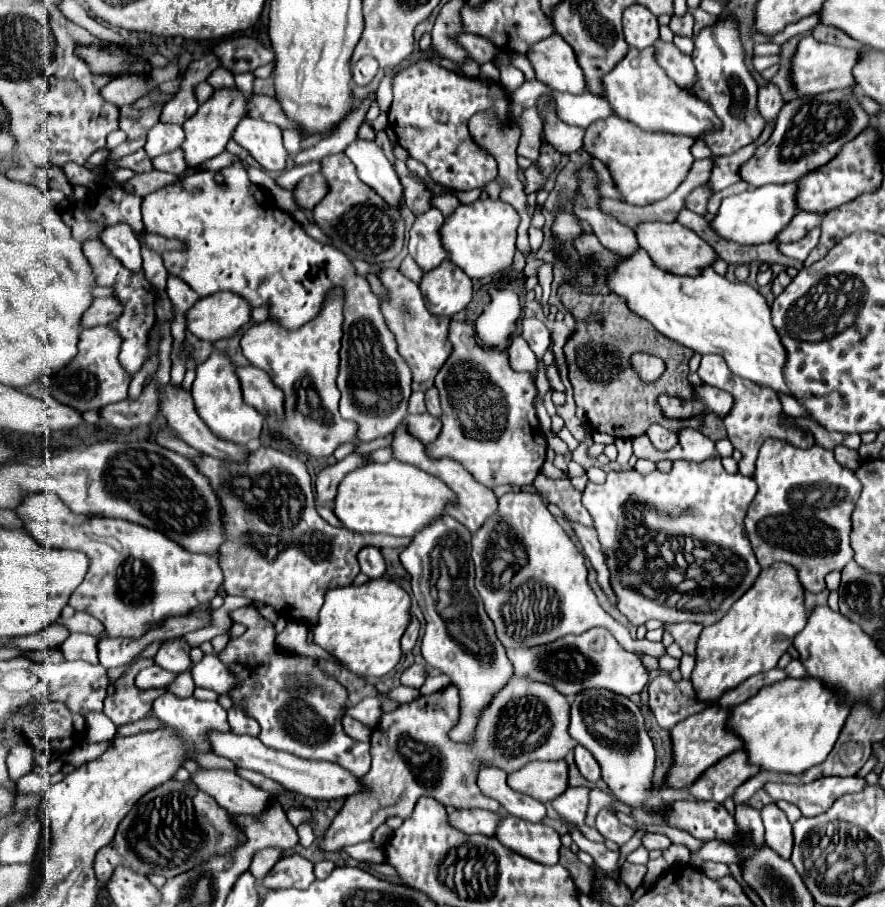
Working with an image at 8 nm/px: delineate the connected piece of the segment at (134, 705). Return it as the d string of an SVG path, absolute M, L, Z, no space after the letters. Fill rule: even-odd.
M136 658L128 664L128 670L124 672L124 676L120 676L114 686L116 692L112 696L108 696L104 700L104 714L116 724L130 724L130 722L138 722L142 718L148 716L152 702L166 690L148 690L148 692L140 692L134 684L136 676L140 670L152 666L154 660L152 658Z

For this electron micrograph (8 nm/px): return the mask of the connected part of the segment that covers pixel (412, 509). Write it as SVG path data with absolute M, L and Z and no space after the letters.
M398 460L368 464L346 474L334 498L334 512L342 526L352 532L414 536L446 514L448 504L458 504L456 494L436 476Z

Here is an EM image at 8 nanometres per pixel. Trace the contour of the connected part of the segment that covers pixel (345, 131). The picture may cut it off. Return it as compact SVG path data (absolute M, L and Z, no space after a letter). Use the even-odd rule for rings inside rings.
M370 92L370 94L366 96L364 104L362 104L358 110L354 110L354 112L340 124L340 128L338 128L332 136L320 140L316 146L312 146L312 148L302 150L300 154L296 154L296 156L292 158L294 164L300 166L300 164L308 164L308 162L318 162L318 160L322 160L322 158L328 156L328 154L344 152L344 148L356 138L356 130L358 130L358 126L364 122L364 116L366 116L366 112L368 112L368 108L370 108L372 98L374 98L374 92Z

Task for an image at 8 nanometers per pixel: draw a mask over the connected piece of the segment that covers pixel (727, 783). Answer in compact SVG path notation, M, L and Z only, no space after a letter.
M736 750L718 760L714 766L710 766L690 786L690 794L696 800L724 802L726 798L734 796L736 788L744 784L744 780L752 778L756 772L760 770L752 768L752 764L744 764L744 750Z

